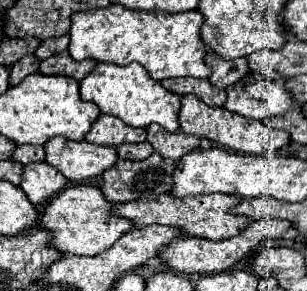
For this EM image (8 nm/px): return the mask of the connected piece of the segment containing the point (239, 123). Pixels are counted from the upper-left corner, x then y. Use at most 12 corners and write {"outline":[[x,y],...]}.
{"outline":[[181,98],[179,124],[245,154],[275,154],[291,140],[265,122]]}

